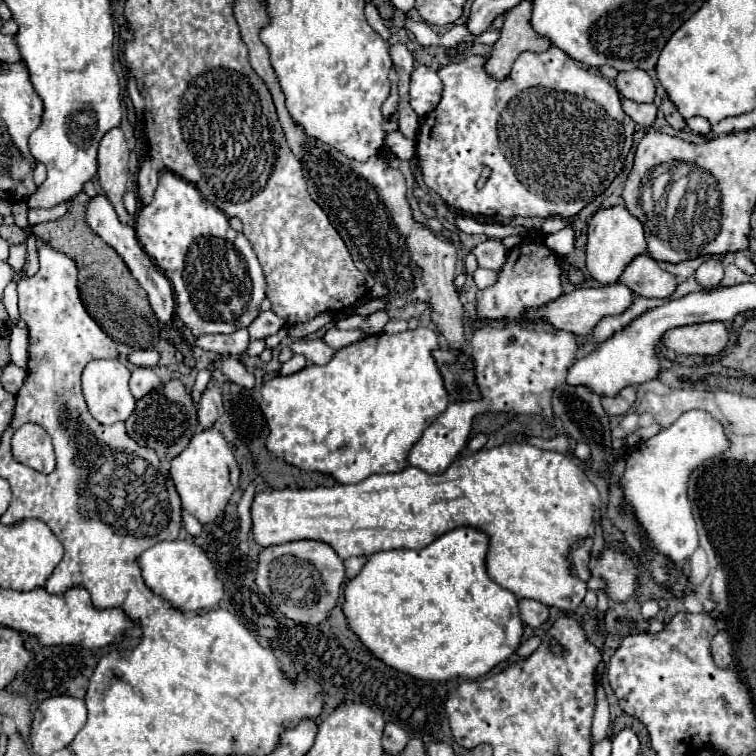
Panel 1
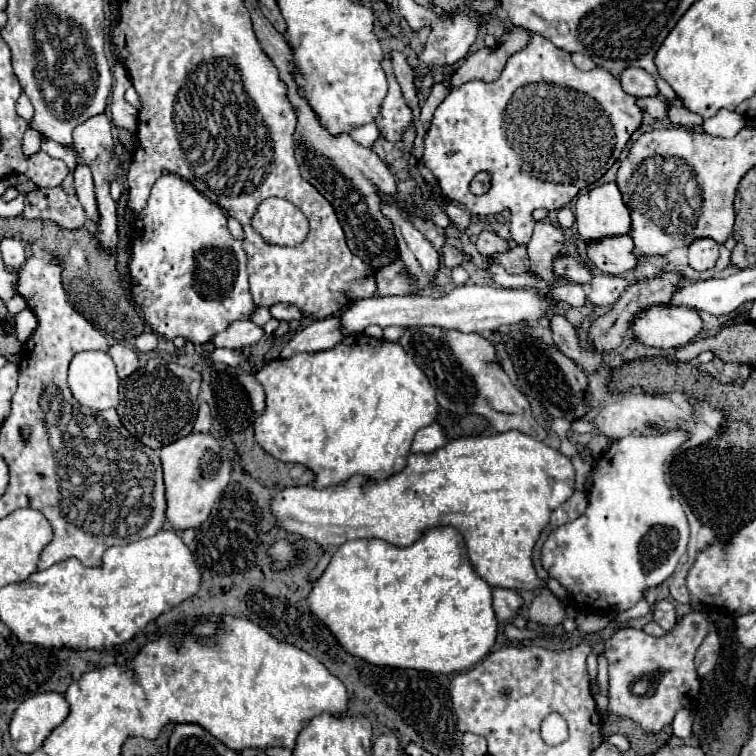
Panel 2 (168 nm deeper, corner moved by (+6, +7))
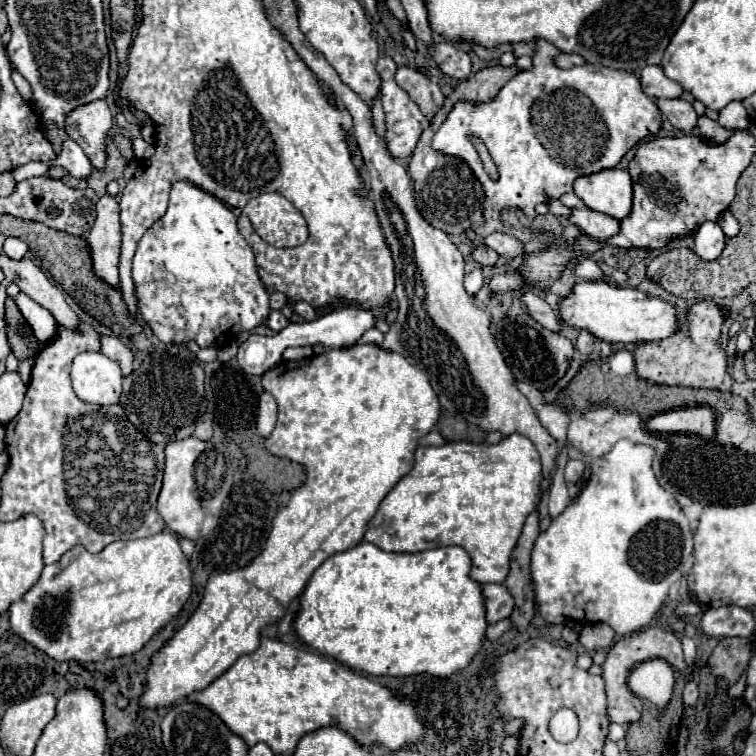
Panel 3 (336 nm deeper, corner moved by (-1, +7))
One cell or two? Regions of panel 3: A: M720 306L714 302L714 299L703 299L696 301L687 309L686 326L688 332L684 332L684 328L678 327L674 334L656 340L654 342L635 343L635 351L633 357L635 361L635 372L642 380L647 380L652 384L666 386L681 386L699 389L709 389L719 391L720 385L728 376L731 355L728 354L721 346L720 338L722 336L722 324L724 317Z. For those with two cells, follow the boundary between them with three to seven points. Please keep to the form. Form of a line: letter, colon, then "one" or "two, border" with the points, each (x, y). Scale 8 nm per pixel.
A: one

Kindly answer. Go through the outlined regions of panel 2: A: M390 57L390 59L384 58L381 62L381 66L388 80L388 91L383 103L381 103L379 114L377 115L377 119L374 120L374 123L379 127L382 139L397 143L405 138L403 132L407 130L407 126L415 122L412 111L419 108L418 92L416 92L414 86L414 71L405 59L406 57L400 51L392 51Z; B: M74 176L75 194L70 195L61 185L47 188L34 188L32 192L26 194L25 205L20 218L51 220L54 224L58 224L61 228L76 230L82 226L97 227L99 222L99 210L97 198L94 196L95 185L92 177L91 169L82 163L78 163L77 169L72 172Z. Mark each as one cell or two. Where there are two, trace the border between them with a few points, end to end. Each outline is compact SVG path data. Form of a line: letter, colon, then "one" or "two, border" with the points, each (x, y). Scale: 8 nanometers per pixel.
A: two, border (390, 58), (400, 92), (411, 111)
B: two, border (75, 194), (86, 214), (87, 223)

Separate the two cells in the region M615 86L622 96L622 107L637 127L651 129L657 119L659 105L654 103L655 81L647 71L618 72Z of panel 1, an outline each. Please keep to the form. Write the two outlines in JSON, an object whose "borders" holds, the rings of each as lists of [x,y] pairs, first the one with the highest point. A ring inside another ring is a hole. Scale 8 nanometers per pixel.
{"borders":[[[[647,71],[618,72],[615,86],[624,99],[630,99],[636,103],[654,103],[655,81]]],[[[622,98],[622,107],[626,115],[635,121],[637,127],[646,130],[651,129],[658,116],[659,105],[655,103],[636,103]]]]}

